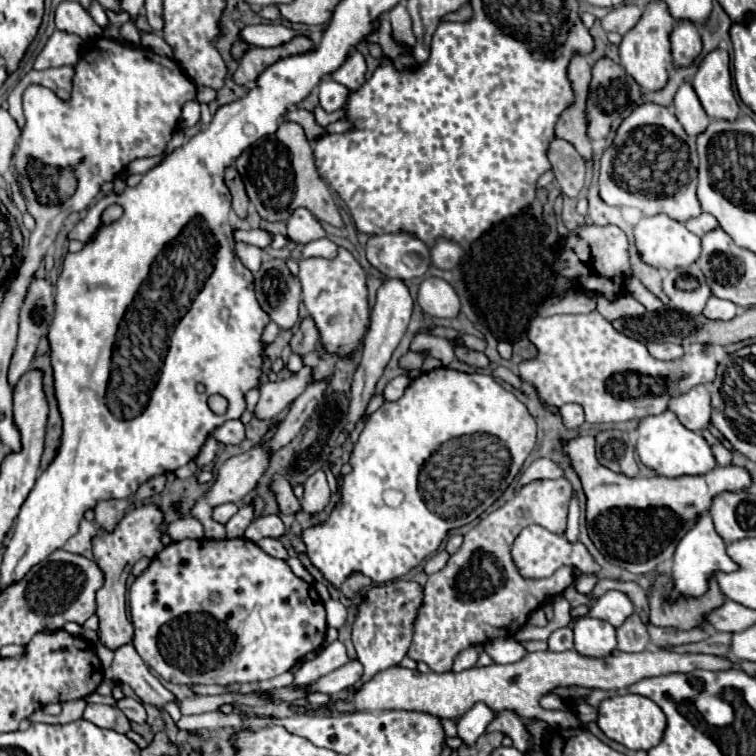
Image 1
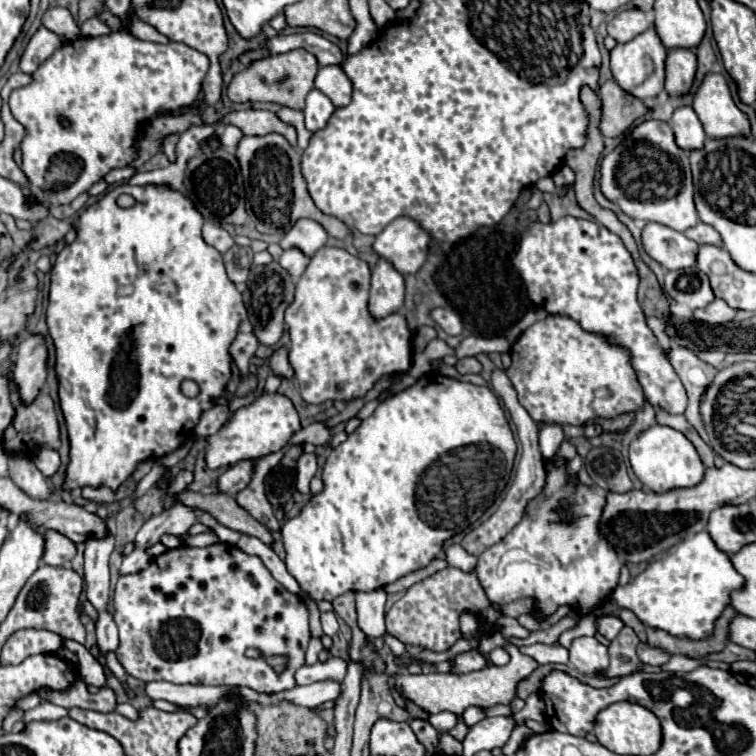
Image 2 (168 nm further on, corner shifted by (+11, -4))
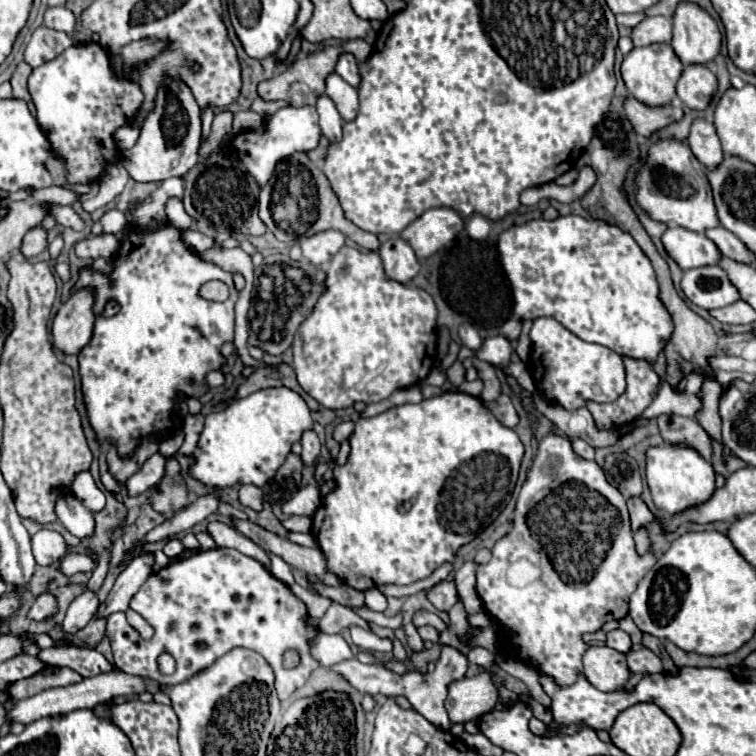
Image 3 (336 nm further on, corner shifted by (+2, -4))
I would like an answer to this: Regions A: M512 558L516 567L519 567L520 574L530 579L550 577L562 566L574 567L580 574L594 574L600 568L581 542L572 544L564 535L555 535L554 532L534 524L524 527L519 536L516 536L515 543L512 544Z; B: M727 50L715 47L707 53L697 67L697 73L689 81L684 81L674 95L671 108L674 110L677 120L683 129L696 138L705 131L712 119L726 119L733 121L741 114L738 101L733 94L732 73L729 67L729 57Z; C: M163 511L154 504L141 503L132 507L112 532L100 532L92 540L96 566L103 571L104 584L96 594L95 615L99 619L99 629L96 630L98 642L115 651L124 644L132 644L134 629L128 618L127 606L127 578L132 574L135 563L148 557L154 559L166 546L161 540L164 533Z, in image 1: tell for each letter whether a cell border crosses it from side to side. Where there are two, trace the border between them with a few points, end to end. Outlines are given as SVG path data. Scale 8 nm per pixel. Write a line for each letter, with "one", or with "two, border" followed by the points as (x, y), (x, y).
A: one
B: two, border (689, 81), (700, 105), (710, 119)
C: one

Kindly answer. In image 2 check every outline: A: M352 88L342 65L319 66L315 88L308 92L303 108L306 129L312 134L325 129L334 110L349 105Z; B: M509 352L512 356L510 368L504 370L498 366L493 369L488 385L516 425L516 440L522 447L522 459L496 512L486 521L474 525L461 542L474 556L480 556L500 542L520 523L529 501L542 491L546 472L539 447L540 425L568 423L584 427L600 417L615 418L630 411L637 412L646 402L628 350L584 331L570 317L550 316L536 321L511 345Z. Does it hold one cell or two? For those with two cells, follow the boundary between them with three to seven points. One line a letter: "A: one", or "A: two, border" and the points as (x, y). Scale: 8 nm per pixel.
A: two, border (315, 88), (326, 97), (337, 107)
B: two, border (506, 370), (507, 377), (517, 394), (519, 404), (539, 425)

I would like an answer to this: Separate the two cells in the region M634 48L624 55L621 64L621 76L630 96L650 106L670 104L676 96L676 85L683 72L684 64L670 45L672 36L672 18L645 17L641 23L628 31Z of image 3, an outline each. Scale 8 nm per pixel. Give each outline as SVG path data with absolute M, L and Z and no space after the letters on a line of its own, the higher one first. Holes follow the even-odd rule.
M645 17L641 23L628 31L634 47L645 47L652 43L668 43L672 36L672 18Z
M670 42L652 43L645 47L634 47L628 55L624 55L621 64L621 76L630 96L650 106L670 104L676 96L676 85L683 72L684 64L680 61Z

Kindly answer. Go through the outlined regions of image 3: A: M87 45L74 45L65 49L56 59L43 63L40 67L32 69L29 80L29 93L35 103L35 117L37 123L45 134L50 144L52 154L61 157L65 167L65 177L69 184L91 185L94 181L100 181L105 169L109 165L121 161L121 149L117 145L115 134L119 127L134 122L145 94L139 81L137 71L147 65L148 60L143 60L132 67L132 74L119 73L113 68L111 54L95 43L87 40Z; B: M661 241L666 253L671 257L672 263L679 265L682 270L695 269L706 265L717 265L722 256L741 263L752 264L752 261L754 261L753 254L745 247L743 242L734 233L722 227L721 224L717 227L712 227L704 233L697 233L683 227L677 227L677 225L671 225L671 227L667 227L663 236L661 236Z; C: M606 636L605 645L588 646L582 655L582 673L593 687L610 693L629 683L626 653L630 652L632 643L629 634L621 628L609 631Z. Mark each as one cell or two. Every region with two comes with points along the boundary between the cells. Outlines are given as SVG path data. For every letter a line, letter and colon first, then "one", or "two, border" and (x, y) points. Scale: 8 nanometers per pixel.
A: one
B: two, border (703, 234), (713, 244), (722, 255)
C: two, border (605, 645), (615, 649), (625, 654)

